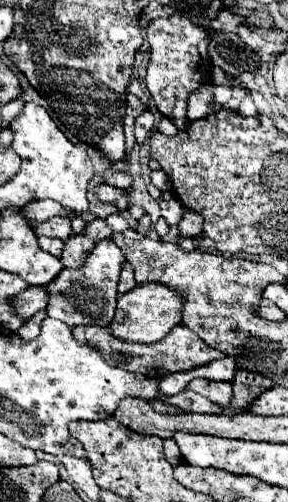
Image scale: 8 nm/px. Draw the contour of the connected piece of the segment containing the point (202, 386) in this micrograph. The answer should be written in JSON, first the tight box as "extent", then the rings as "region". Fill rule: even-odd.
{"extent":[186,378,232,406],"region":[[[194,378],[192,382],[188,382],[186,390],[202,394],[218,406],[228,406],[228,402],[232,398],[232,382],[226,382],[226,380],[210,382],[206,378]]]}

